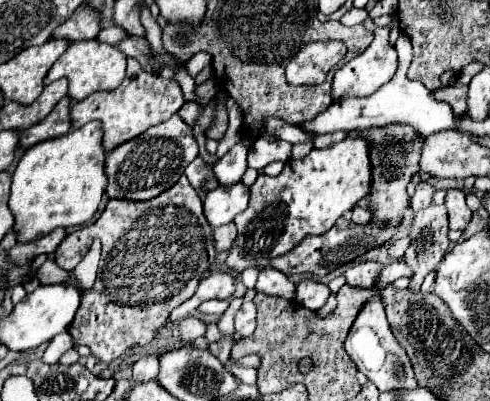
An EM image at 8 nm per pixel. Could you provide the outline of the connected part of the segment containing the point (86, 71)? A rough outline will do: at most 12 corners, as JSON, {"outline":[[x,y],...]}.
{"outline":[[95,38],[73,42],[45,84],[67,78],[69,98],[117,88],[127,56]]}

